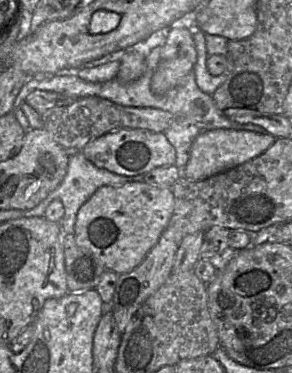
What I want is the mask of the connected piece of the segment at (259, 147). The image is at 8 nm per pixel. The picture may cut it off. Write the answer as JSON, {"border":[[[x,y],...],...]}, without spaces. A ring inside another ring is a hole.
{"border":[[[215,129],[200,134],[194,141],[183,176],[189,180],[204,180],[234,168],[265,152],[276,140],[269,133],[261,134],[247,130]]]}

